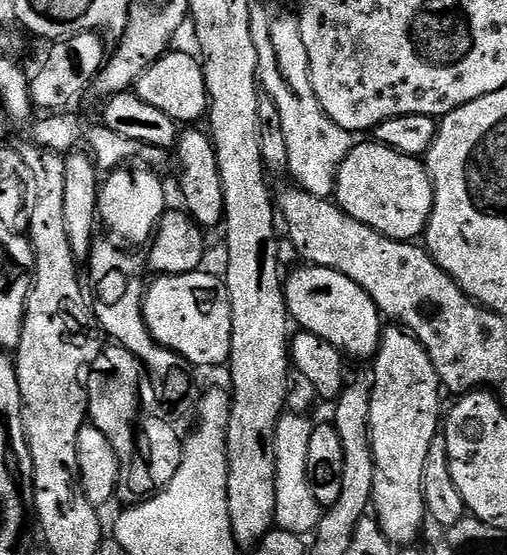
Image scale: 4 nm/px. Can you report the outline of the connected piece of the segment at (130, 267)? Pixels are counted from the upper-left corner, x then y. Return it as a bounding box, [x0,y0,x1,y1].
[88,242,194,403]

